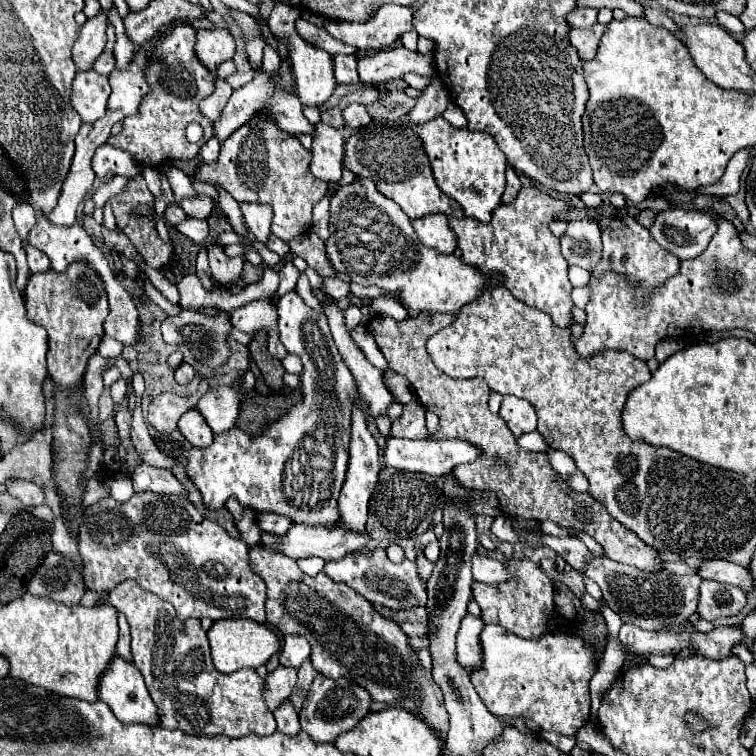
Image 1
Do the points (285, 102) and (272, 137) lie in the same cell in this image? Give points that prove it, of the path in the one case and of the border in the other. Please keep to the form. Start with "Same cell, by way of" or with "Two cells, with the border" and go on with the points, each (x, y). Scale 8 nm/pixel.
Two cells, with the border (233, 134), (243, 125), (249, 124), (255, 117), (264, 114), (278, 128), (281, 128), (281, 131), (292, 133), (295, 136)

